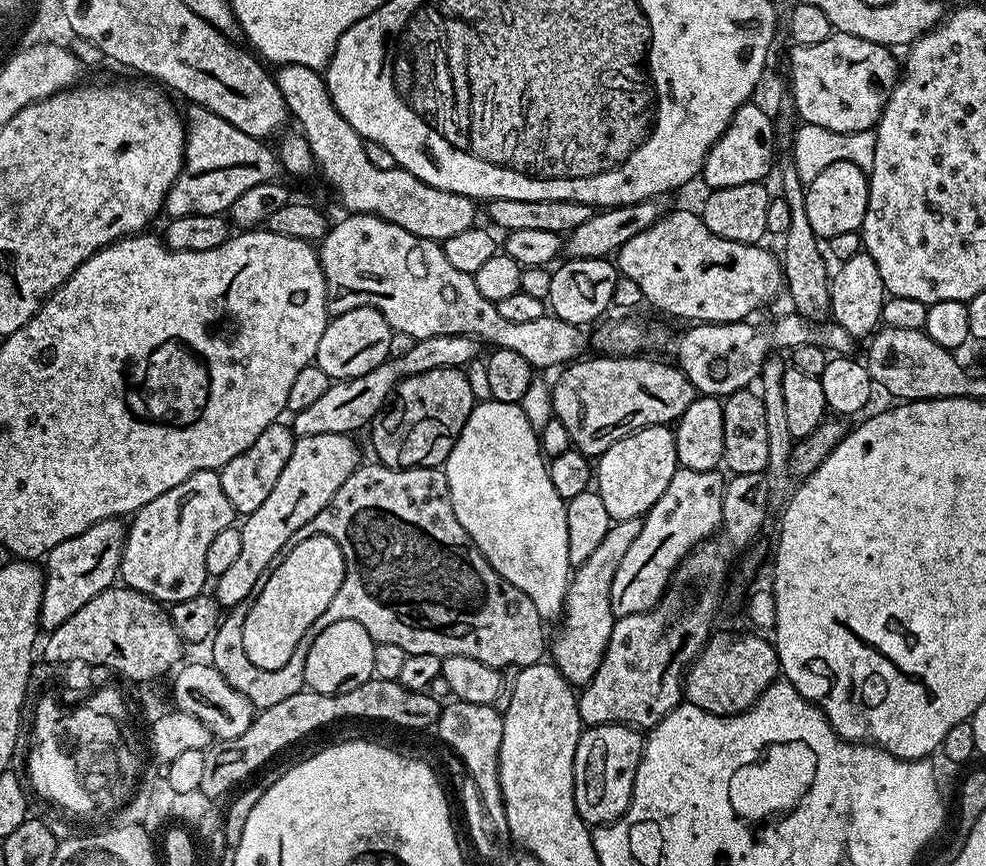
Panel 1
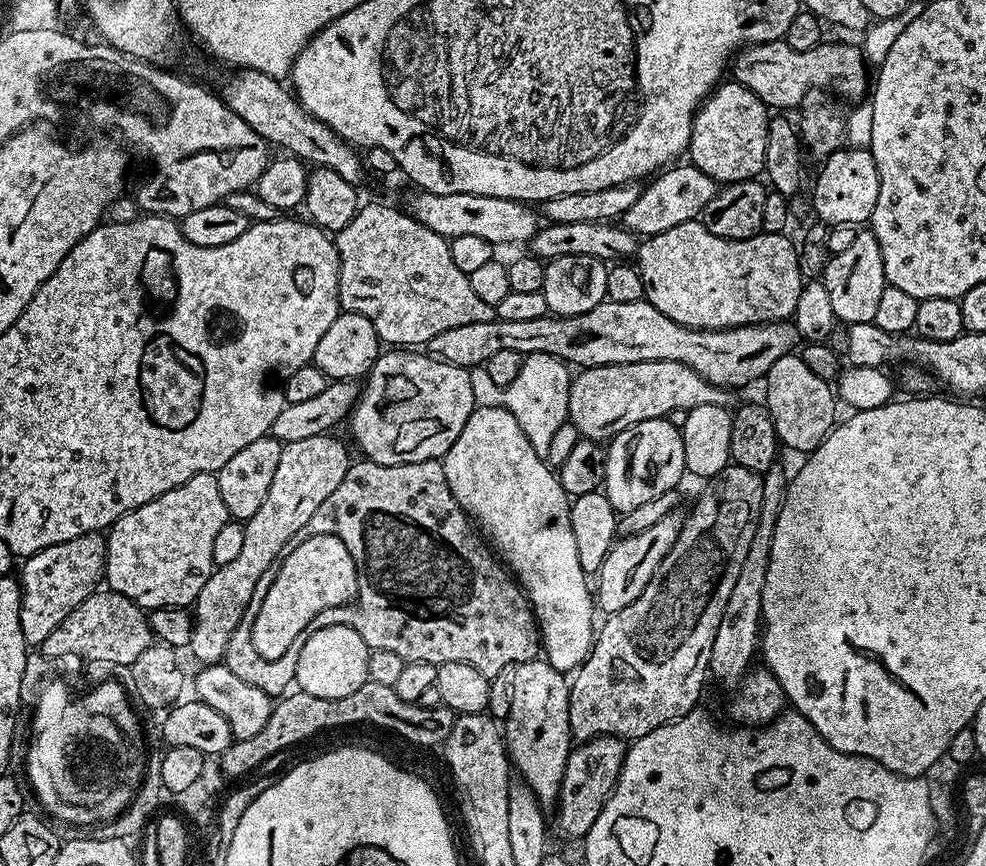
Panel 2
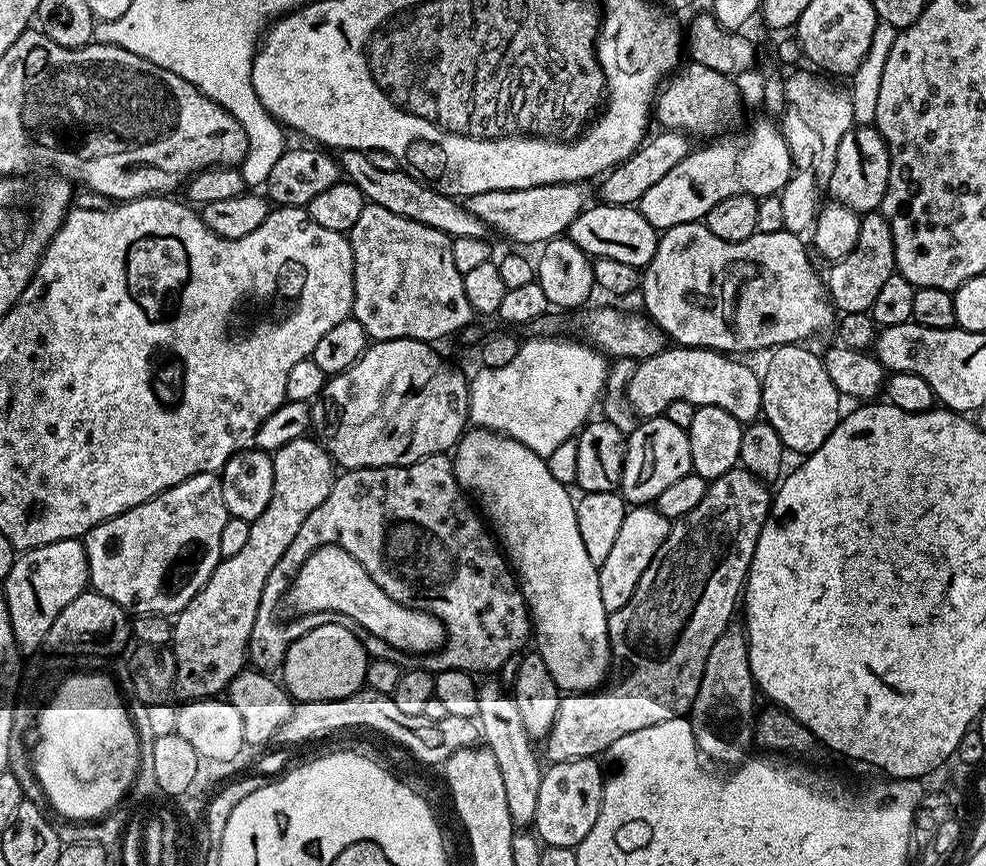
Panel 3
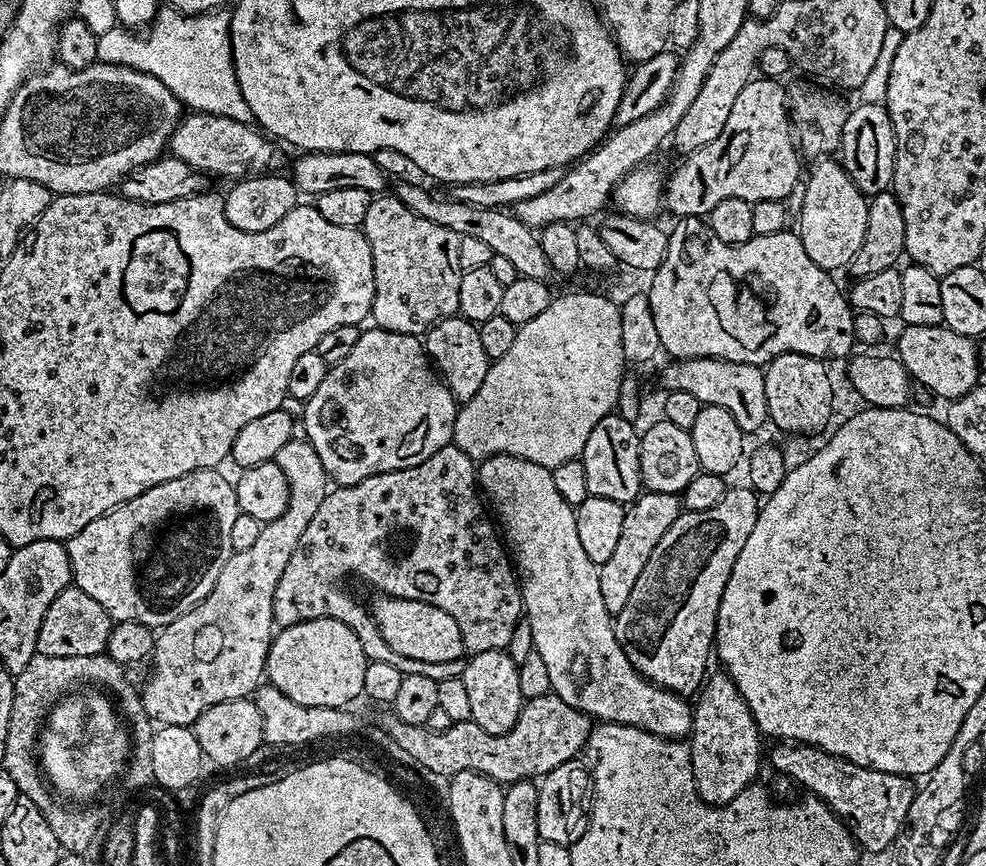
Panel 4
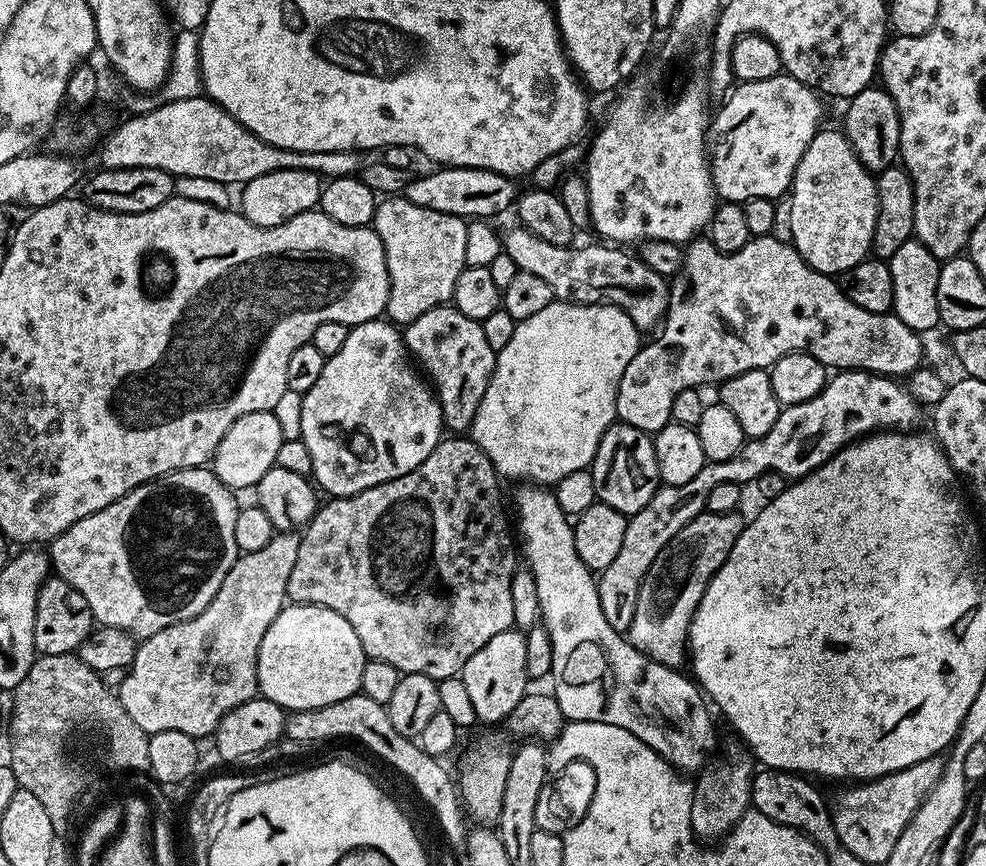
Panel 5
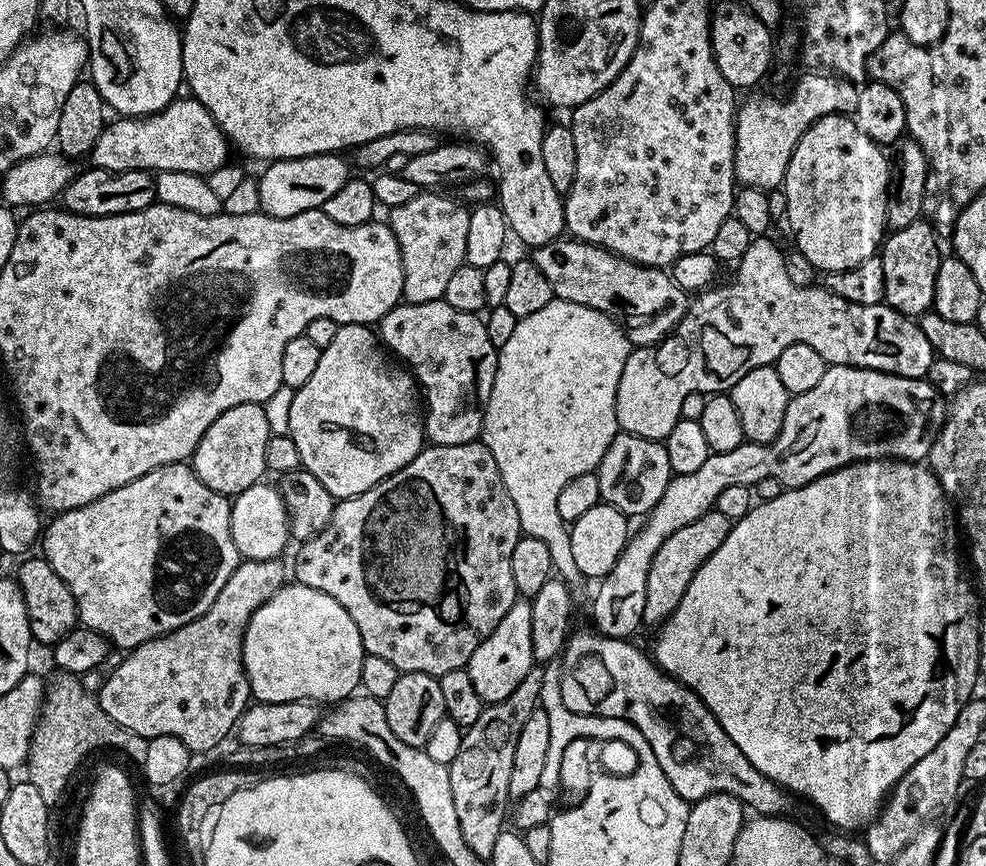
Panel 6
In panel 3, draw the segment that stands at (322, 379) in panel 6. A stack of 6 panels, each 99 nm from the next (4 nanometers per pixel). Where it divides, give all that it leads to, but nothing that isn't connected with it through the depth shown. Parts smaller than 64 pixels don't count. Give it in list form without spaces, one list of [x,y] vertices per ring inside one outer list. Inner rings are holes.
[[[410,338],[378,340],[369,343],[367,350],[345,372],[335,373],[325,383],[311,405],[310,428],[315,439],[320,441],[341,469],[391,468],[394,464],[413,464],[425,460],[427,456],[439,456],[456,448],[470,424],[470,380],[454,365],[447,364],[432,348],[435,347],[431,343]]]

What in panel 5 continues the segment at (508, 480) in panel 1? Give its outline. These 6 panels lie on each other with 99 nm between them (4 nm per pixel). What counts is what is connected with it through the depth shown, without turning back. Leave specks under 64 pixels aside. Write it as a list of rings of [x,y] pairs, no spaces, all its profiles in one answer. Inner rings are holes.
[[[533,484],[517,488],[520,488],[516,492],[516,512],[520,515],[518,540],[524,543],[522,556],[528,559],[526,568],[532,572],[537,583],[539,619],[550,634],[554,650],[551,691],[565,721],[606,722],[610,726],[622,726],[622,730],[633,732],[681,773],[699,773],[709,763],[708,755],[716,748],[716,728],[708,713],[710,704],[700,685],[691,675],[654,662],[645,652],[638,651],[618,630],[614,630],[610,622],[606,622],[606,614],[602,614],[597,577],[592,569],[584,565],[582,558],[578,558],[572,533],[573,521],[558,506],[555,491]]]

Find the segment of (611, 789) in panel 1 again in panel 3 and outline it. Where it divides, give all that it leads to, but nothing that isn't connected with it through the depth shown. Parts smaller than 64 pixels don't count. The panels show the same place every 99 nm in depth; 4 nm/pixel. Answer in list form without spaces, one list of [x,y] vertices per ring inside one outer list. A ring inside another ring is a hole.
[[[599,759],[562,760],[545,767],[538,788],[538,806],[532,826],[535,835],[547,846],[576,848],[590,834],[602,810],[605,773],[600,773]]]

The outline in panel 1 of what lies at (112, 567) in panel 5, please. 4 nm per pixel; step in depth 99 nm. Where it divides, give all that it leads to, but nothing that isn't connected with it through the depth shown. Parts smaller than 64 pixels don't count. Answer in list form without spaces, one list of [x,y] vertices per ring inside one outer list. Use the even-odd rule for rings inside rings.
[[[202,470],[190,474],[186,482],[178,482],[178,486],[166,490],[166,494],[158,494],[154,502],[146,502],[146,506],[139,508],[131,517],[127,525],[128,537],[124,540],[119,579],[127,587],[165,606],[201,595],[205,591],[204,583],[210,580],[206,570],[206,550],[215,536],[222,534],[222,530],[233,527],[235,520],[232,519],[237,519],[237,516],[238,513],[230,506],[230,498],[226,498],[226,490],[222,490],[219,471]]]

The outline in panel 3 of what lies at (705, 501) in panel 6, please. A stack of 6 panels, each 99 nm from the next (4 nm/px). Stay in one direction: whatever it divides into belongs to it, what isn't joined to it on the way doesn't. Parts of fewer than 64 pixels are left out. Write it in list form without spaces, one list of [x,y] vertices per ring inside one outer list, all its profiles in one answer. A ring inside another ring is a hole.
[[[654,506],[629,507],[626,518],[622,518],[622,527],[618,529],[618,539],[606,562],[598,566],[600,573],[600,589],[602,590],[602,606],[609,614],[617,612],[626,602],[630,602],[633,590],[638,586],[638,578],[650,566],[658,546],[668,537],[670,521]]]

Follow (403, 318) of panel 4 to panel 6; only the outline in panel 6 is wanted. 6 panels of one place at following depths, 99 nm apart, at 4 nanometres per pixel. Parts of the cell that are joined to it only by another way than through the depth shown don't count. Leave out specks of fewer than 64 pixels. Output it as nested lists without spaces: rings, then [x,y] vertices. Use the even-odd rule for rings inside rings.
[[[420,190],[416,197],[410,198],[410,202],[389,208],[386,212],[386,223],[402,254],[403,299],[410,304],[443,300],[446,285],[454,270],[466,262],[466,233],[470,231],[470,211],[459,199],[451,200],[440,194],[436,190]]]

